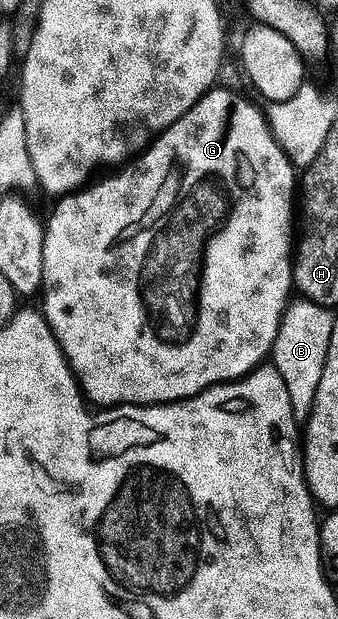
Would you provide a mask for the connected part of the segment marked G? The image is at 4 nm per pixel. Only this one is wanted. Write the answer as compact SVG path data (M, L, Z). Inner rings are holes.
M215 87L204 94L200 103L192 107L180 123L168 127L168 131L156 138L146 152L139 153L125 167L106 175L111 177L103 181L95 180L85 188L63 196L57 202L59 205L55 207L50 221L48 217L45 222L44 316L91 406L173 405L176 401L187 401L214 385L241 381L261 365L267 364L274 352L282 320L292 301L290 293L295 292L296 190L300 177L281 143L274 138L267 114L262 109L258 110L248 98L222 88Z

